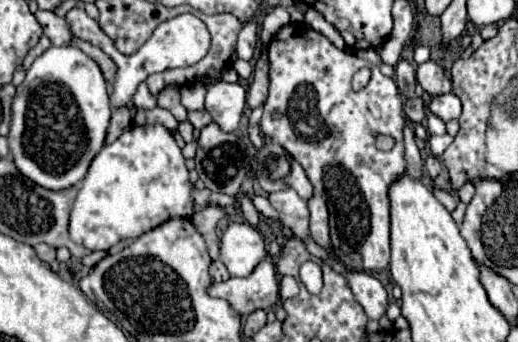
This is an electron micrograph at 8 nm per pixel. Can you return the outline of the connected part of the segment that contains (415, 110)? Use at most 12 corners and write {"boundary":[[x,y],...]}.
{"boundary":[[421,98],[405,100],[409,122],[421,124],[427,116]]}

